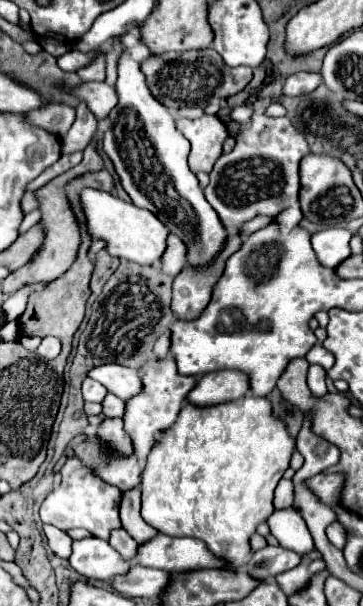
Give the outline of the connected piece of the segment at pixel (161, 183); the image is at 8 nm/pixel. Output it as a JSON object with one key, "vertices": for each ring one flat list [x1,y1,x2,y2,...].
{"vertices":[[127,51,119,57,117,95,119,103,109,113,111,127,105,131,103,149,113,161,123,189,135,205,149,209,171,233,179,235,183,243,187,243,189,265,209,265,217,251,221,251,227,231,219,215,215,215,215,209,207,203,195,173,187,165,189,143,175,127,175,117,167,107,153,99,143,73,139,71,139,63,133,61]]}

